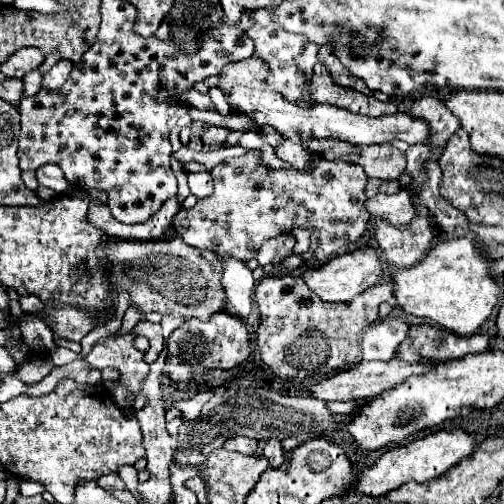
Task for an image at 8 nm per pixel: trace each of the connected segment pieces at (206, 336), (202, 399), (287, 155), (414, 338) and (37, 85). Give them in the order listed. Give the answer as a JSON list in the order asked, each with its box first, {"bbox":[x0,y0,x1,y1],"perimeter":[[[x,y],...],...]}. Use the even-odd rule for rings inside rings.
[{"bbox":[163,312,251,382],"perimeter":[[[215,312],[207,322],[197,318],[185,320],[185,324],[169,336],[169,356],[163,372],[167,372],[173,382],[191,382],[193,372],[203,374],[207,368],[235,368],[247,360],[249,354],[251,340],[247,326],[227,312]]]},{"bbox":[173,390,214,420],"perimeter":[[[213,390],[199,392],[195,396],[189,398],[189,400],[181,400],[181,402],[175,402],[173,406],[181,410],[181,416],[183,420],[195,420],[201,412],[201,406],[209,400],[214,394]]]},{"bbox":[277,138,315,172],"perimeter":[[[283,138],[283,142],[277,146],[277,154],[281,160],[291,162],[293,168],[297,168],[299,172],[311,172],[313,170],[313,158],[315,154],[305,150],[299,142]]]},{"bbox":[397,324,489,362],"perimeter":[[[431,324],[411,326],[409,336],[399,344],[397,352],[407,362],[417,362],[419,356],[429,356],[437,362],[463,358],[465,354],[485,352],[489,348],[489,336],[473,334],[473,336],[455,336],[445,328]]]},{"bbox":[23,70,43,96],"perimeter":[[[39,70],[27,72],[27,76],[23,76],[23,84],[25,84],[25,96],[37,94],[43,88],[43,72]]]}]

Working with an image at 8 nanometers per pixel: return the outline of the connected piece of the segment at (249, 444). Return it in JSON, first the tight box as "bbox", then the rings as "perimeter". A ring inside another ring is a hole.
{"bbox":[223,436,257,454],"perimeter":[[[237,436],[237,438],[231,438],[223,448],[237,450],[241,454],[253,454],[255,448],[257,448],[257,440],[255,438],[247,438],[247,436]]]}

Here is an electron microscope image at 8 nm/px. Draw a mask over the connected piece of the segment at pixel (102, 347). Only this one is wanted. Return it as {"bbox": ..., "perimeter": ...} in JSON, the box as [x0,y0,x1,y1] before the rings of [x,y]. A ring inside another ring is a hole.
{"bbox":[85,334,149,406],"perimeter":[[[123,334],[123,336],[107,336],[101,338],[93,350],[91,358],[85,358],[85,362],[98,369],[117,368],[121,372],[119,386],[111,392],[117,406],[127,406],[129,392],[139,394],[143,378],[149,374],[149,364],[143,362],[143,352],[139,352],[133,346],[135,334]]]}

